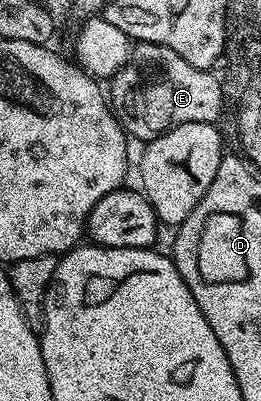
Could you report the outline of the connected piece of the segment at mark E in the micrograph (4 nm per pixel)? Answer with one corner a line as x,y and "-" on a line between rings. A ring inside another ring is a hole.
136,43
130,60
111,77
109,87
109,103
124,132
142,142
156,140
162,132
189,122
215,124
222,115
223,102
208,69
185,62
185,58
181,58
177,50
169,50
169,46

